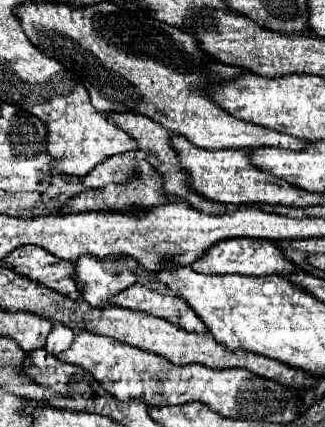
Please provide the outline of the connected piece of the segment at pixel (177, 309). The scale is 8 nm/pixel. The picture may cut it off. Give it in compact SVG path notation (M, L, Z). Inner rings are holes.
M132 284L130 288L126 288L126 292L120 292L110 302L116 306L122 306L122 308L140 310L140 312L148 312L158 318L170 320L172 324L186 328L186 332L198 332L198 334L208 332L206 324L198 318L198 314L182 298L158 294L142 284Z

